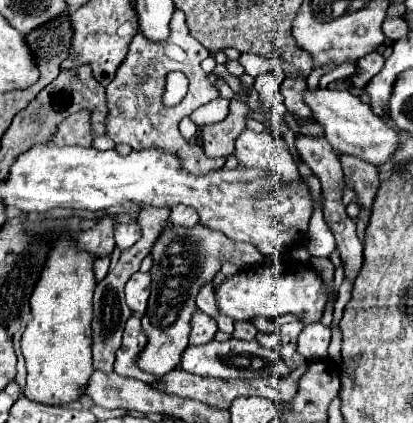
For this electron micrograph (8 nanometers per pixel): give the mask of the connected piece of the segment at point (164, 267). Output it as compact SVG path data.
M195 225L191 229L185 227L163 229L151 255L153 267L149 273L153 277L153 295L149 297L147 313L141 319L147 345L145 349L141 349L137 365L141 365L145 373L161 377L179 365L181 353L187 347L187 337L191 331L189 323L195 311L195 297L199 287L215 277L223 259L233 261L239 269L247 269L259 265L263 261L263 253L249 243L235 243L227 239L223 233Z

